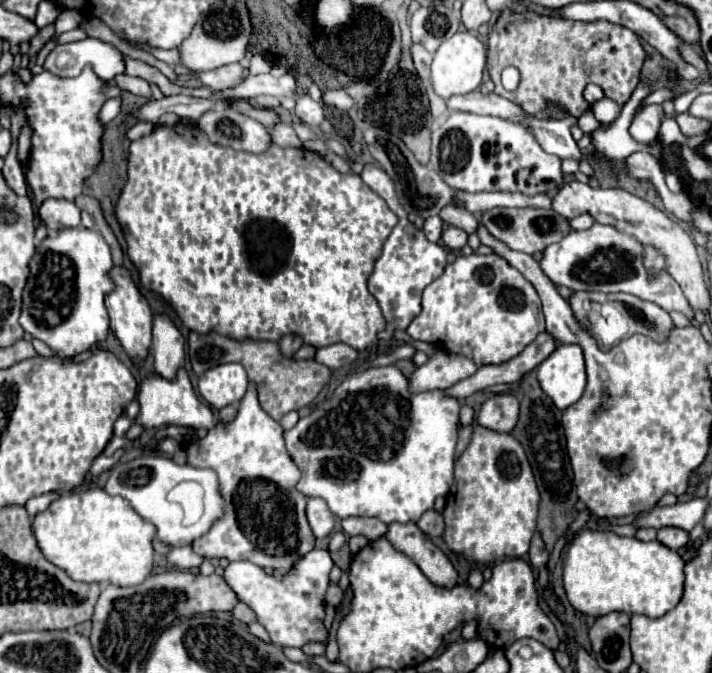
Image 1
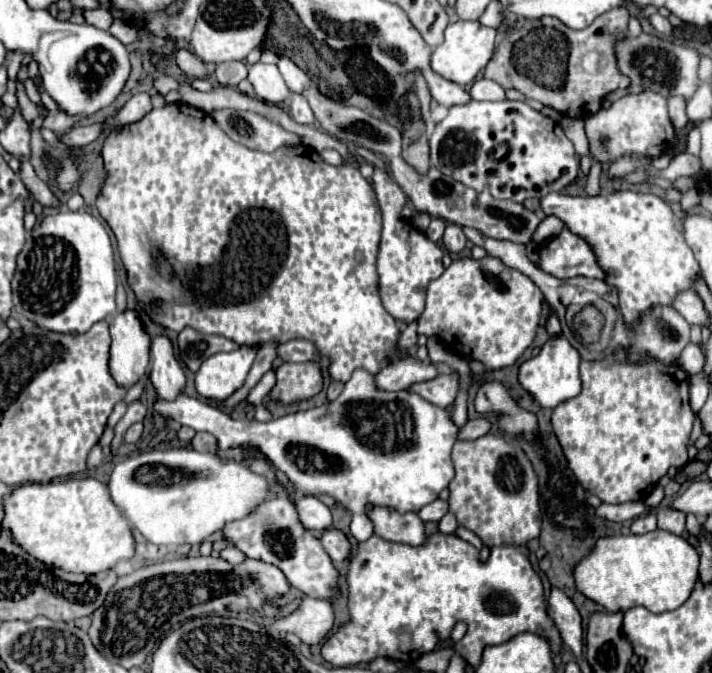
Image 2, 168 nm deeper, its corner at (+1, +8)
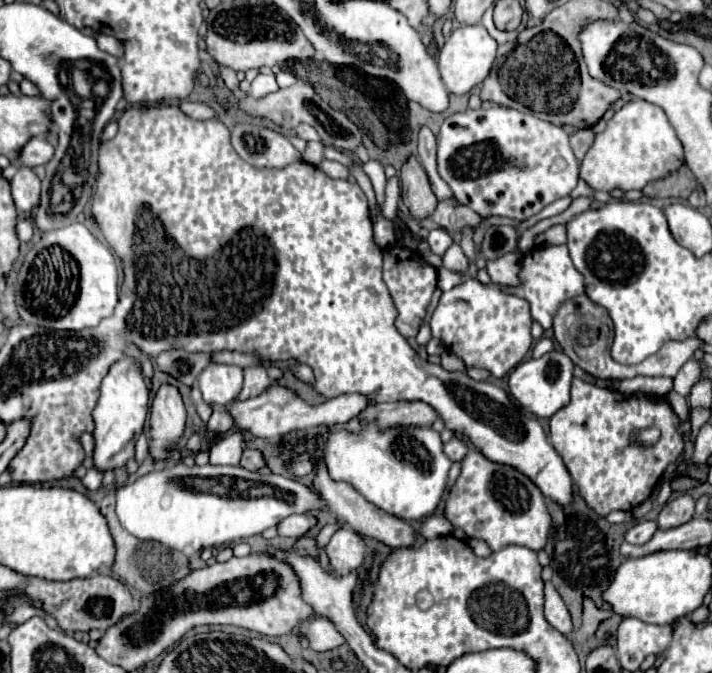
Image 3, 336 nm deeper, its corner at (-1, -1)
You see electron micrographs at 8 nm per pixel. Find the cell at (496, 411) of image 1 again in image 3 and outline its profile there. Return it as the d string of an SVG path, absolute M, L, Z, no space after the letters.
M453 437L449 443L445 443L443 451L445 451L445 455L447 455L451 461L461 461L461 459L467 455L467 445L465 445L461 439Z

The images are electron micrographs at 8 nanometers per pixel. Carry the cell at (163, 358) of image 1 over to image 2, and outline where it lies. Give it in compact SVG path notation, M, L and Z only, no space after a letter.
M167 336L151 340L151 382L159 398L173 400L185 388L185 372L175 360L173 344Z

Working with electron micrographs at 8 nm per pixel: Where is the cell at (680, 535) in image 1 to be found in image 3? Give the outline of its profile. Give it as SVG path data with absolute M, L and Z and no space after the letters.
M679 495L665 503L661 509L657 523L661 529L671 529L687 523L695 515L695 499L691 495Z

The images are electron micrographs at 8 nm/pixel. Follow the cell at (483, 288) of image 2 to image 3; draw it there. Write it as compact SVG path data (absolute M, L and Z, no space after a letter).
M467 279L465 283L453 287L451 291L443 291L437 309L431 315L429 327L433 337L437 337L447 351L455 353L459 359L463 359L463 363L467 367L477 367L477 369L487 369L493 377L503 377L507 375L511 369L515 369L525 353L531 347L531 313L527 311L527 303L523 303L523 299L515 297L515 295L507 295L501 291L499 285L491 283L491 285L481 285L477 279Z

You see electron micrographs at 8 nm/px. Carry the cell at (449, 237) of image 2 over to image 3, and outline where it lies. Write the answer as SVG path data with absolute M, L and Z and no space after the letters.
M453 243L447 253L443 255L443 267L449 269L449 271L455 271L455 273L465 273L467 271L467 259L461 251L461 247L457 243Z

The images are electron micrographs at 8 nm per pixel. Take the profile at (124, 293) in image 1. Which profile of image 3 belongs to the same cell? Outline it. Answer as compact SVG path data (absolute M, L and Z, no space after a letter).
M125 357L115 363L109 375L101 383L101 397L93 411L93 467L107 473L127 465L129 459L135 455L135 441L143 431L145 417L149 411L149 391L145 387L143 375L133 359Z

